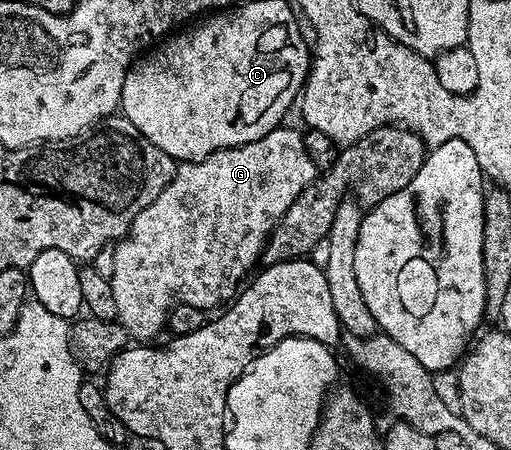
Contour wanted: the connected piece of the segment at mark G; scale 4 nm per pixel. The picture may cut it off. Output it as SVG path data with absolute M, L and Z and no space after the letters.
M276 127L268 134L264 134L264 138L256 138L256 142L248 142L235 148L221 148L219 152L214 152L203 160L191 160L189 162L179 163L172 182L168 182L168 186L164 186L164 190L160 190L160 198L156 198L156 202L152 202L152 206L140 210L140 214L130 223L130 231L113 245L112 274L109 278L110 285L112 286L112 295L116 298L116 310L118 311L117 323L124 326L127 337L131 341L153 341L150 339L165 326L166 319L170 316L170 311L177 304L183 304L186 308L215 307L214 309L217 309L219 306L233 301L234 297L238 295L240 289L243 287L244 281L251 275L250 267L254 263L256 265L259 263L262 248L270 236L270 231L284 217L285 211L292 206L292 202L296 201L297 195L319 175L316 166L312 166L312 158L308 158L308 153L304 150L302 132L299 129L296 130L286 127Z

